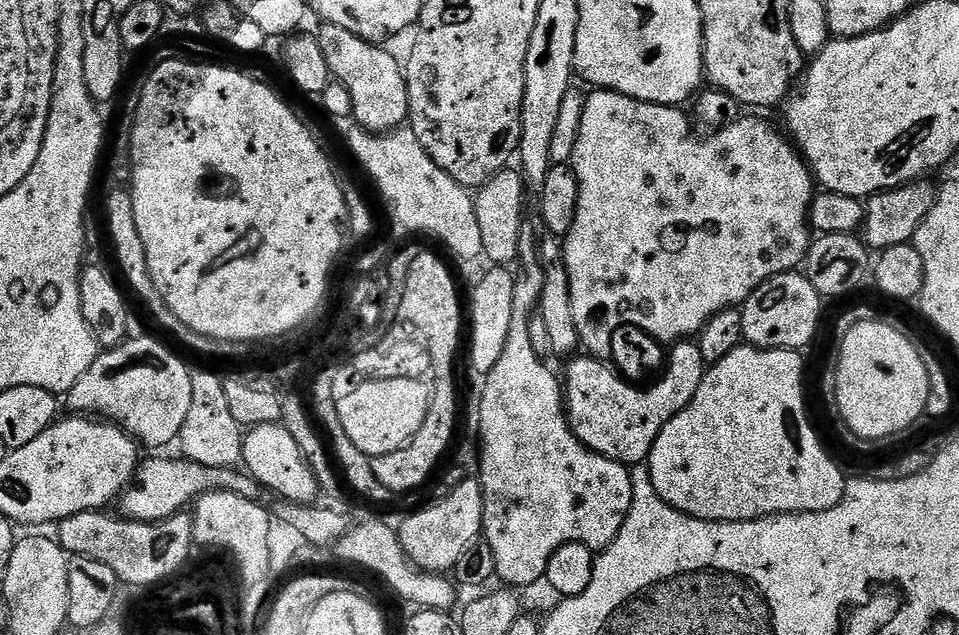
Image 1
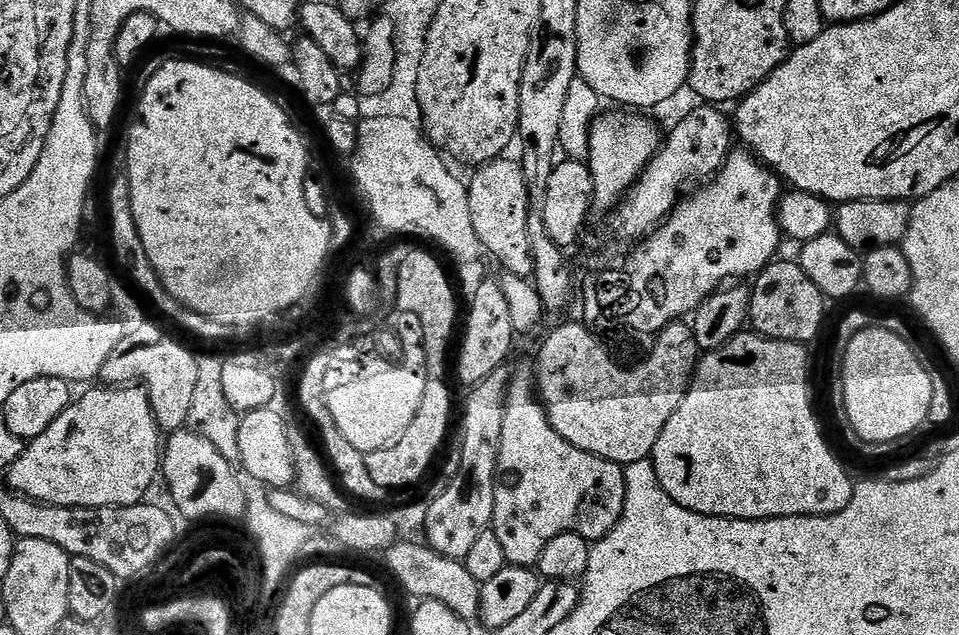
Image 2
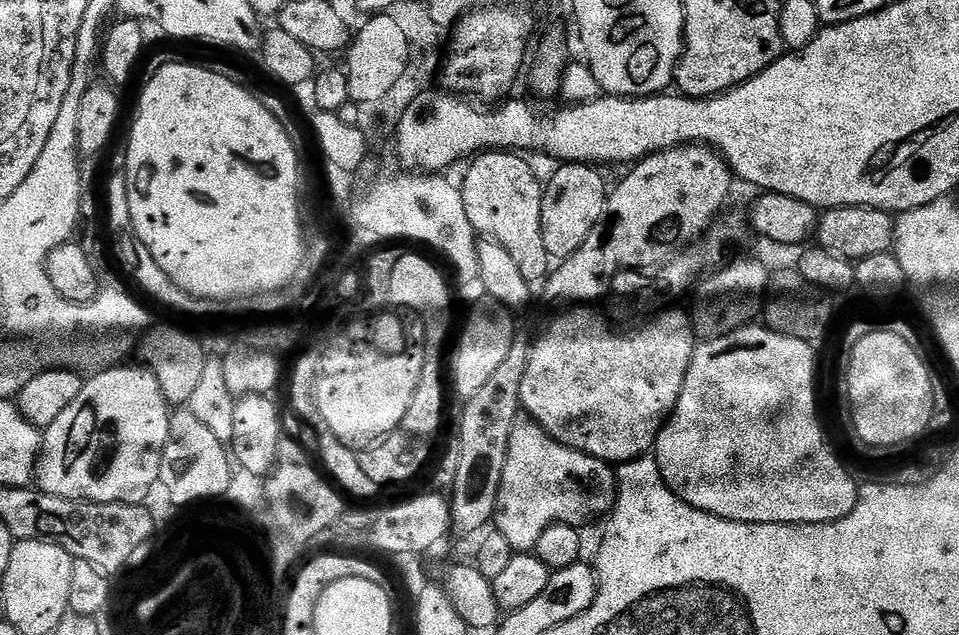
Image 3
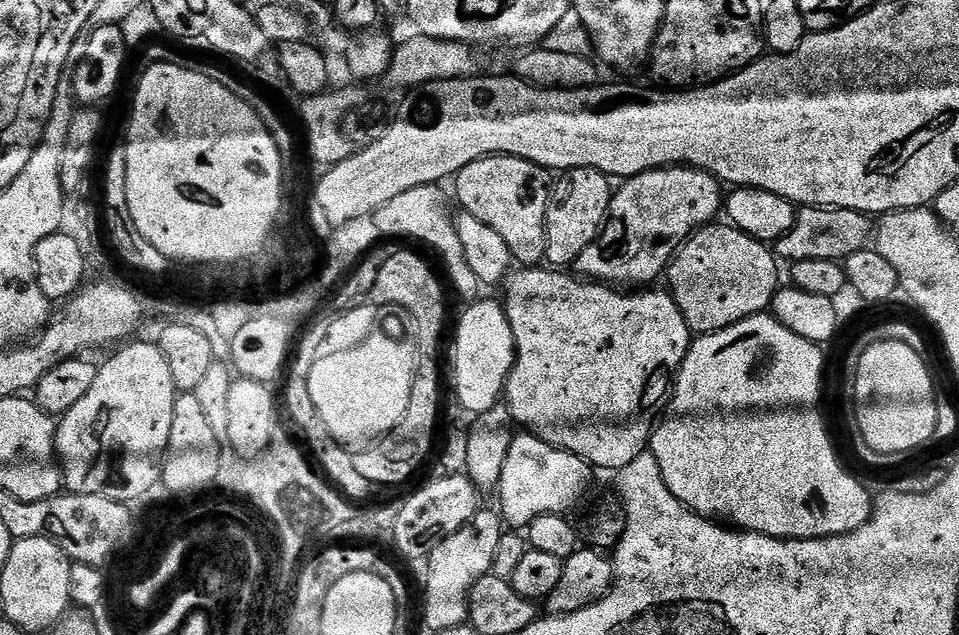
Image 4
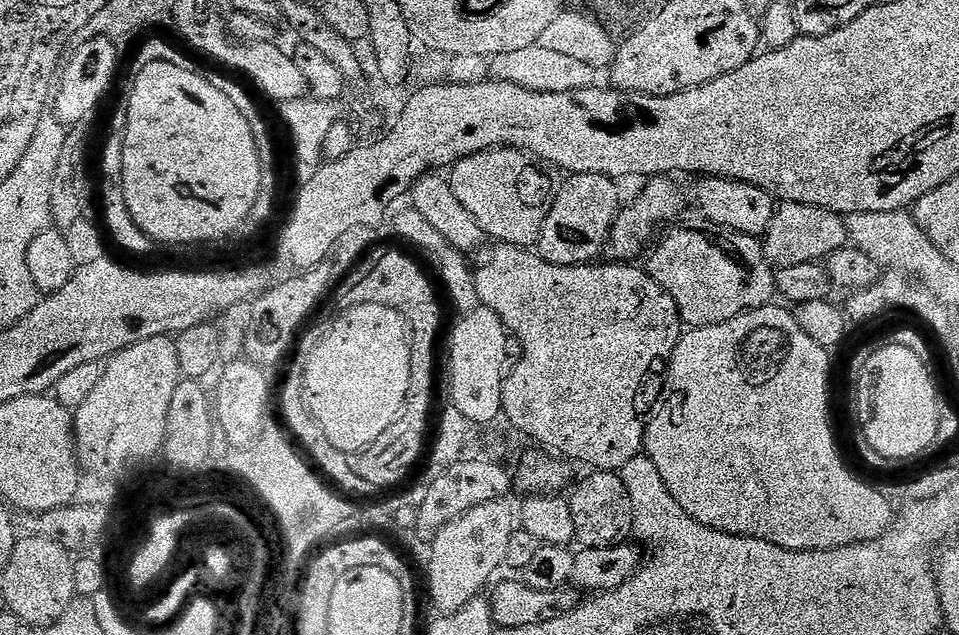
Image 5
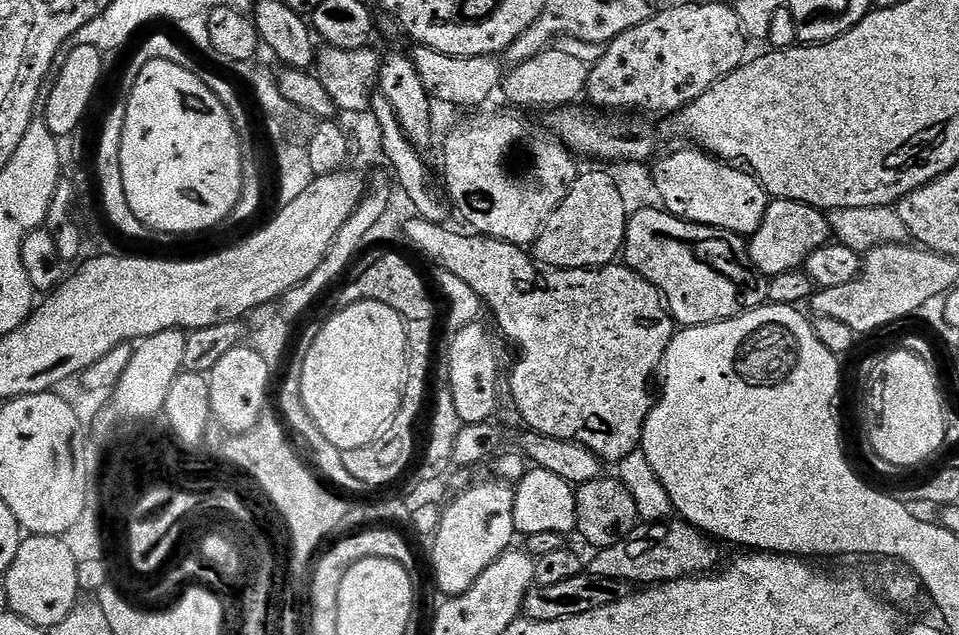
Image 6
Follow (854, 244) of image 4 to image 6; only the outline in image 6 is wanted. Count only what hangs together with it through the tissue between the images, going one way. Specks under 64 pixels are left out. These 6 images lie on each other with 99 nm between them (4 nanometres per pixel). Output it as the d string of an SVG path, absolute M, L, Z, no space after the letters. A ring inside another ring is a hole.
M773 199L762 218L762 226L758 226L758 230L747 241L747 246L752 265L760 271L761 276L771 278L778 274L803 269L806 258L810 258L810 254L814 254L814 250L826 246L832 239L832 227L827 215L821 209L793 200Z

